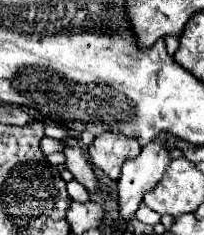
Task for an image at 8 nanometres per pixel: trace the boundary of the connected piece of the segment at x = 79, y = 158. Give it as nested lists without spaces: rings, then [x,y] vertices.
[[[69,137],[65,141],[65,167],[73,173],[73,177],[89,191],[89,193],[97,193],[99,191],[99,181],[95,177],[95,171],[85,155],[85,151],[77,145],[77,139]]]

